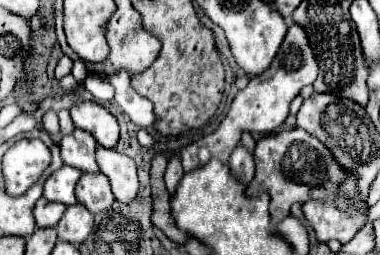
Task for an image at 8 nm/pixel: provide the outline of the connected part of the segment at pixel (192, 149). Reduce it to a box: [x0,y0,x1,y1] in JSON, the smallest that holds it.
[179,22,319,172]

